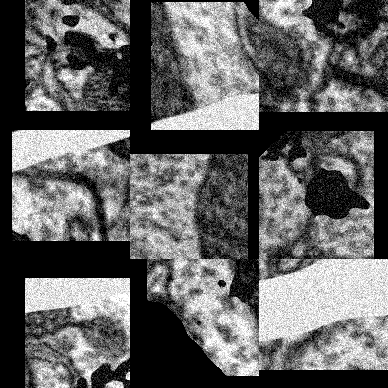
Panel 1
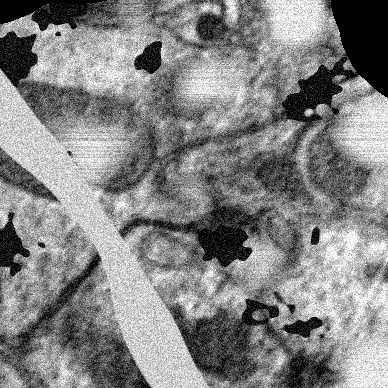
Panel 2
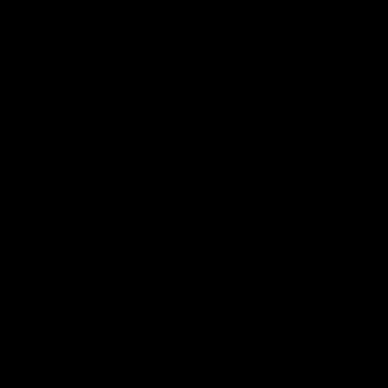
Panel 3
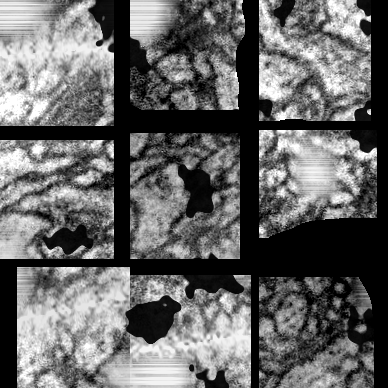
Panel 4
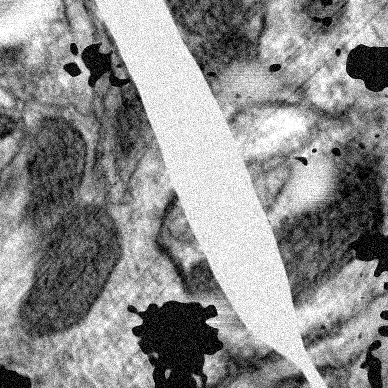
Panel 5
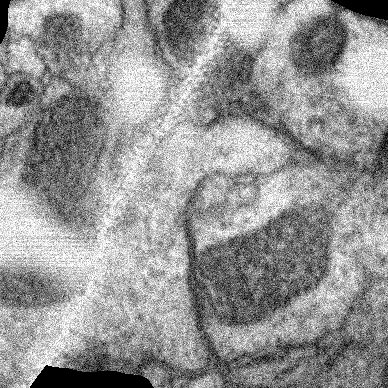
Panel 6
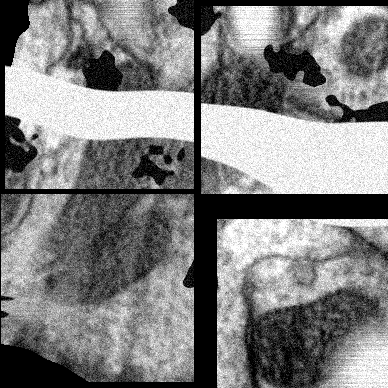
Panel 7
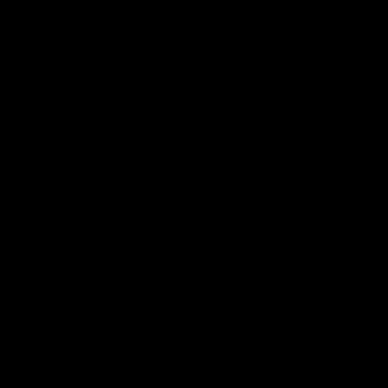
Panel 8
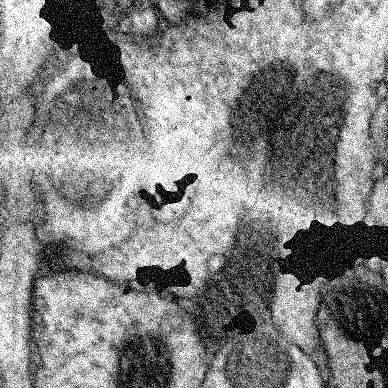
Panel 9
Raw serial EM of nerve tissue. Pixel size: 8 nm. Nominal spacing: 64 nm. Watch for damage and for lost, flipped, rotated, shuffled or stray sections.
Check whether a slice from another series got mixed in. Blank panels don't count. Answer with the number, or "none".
4

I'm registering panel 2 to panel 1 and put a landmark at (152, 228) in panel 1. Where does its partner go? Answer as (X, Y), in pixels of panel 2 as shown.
(27, 234)

